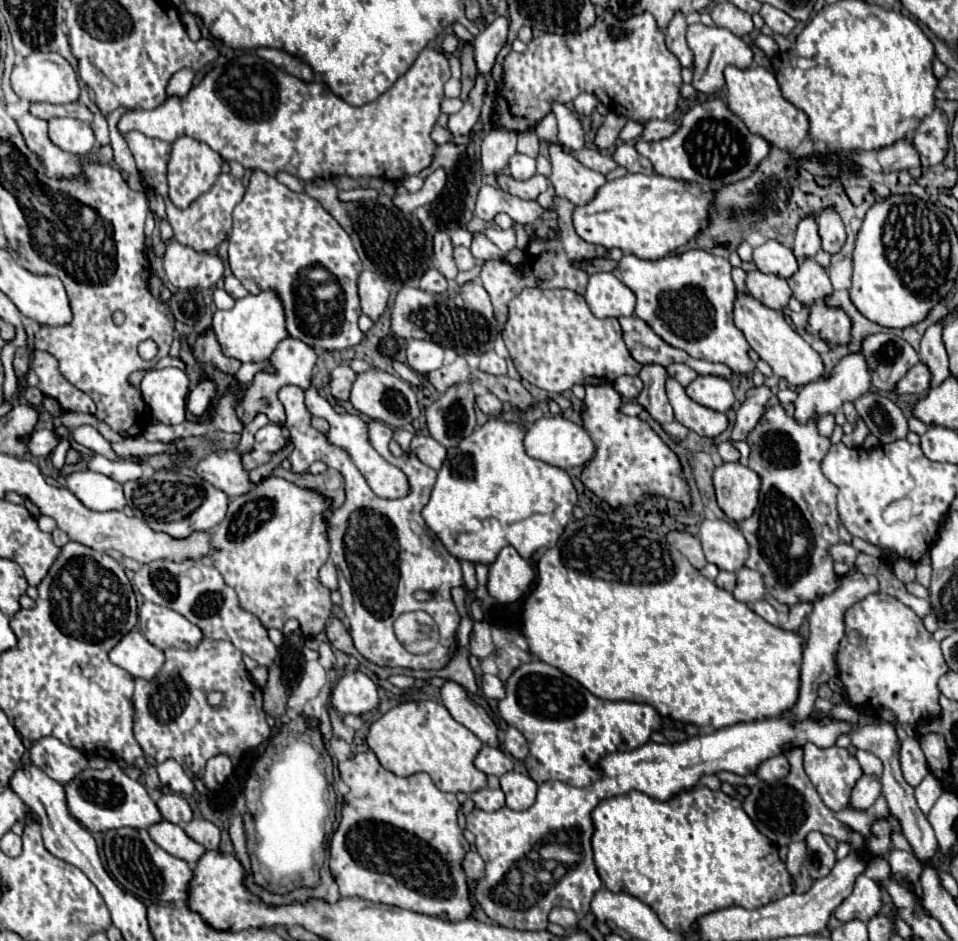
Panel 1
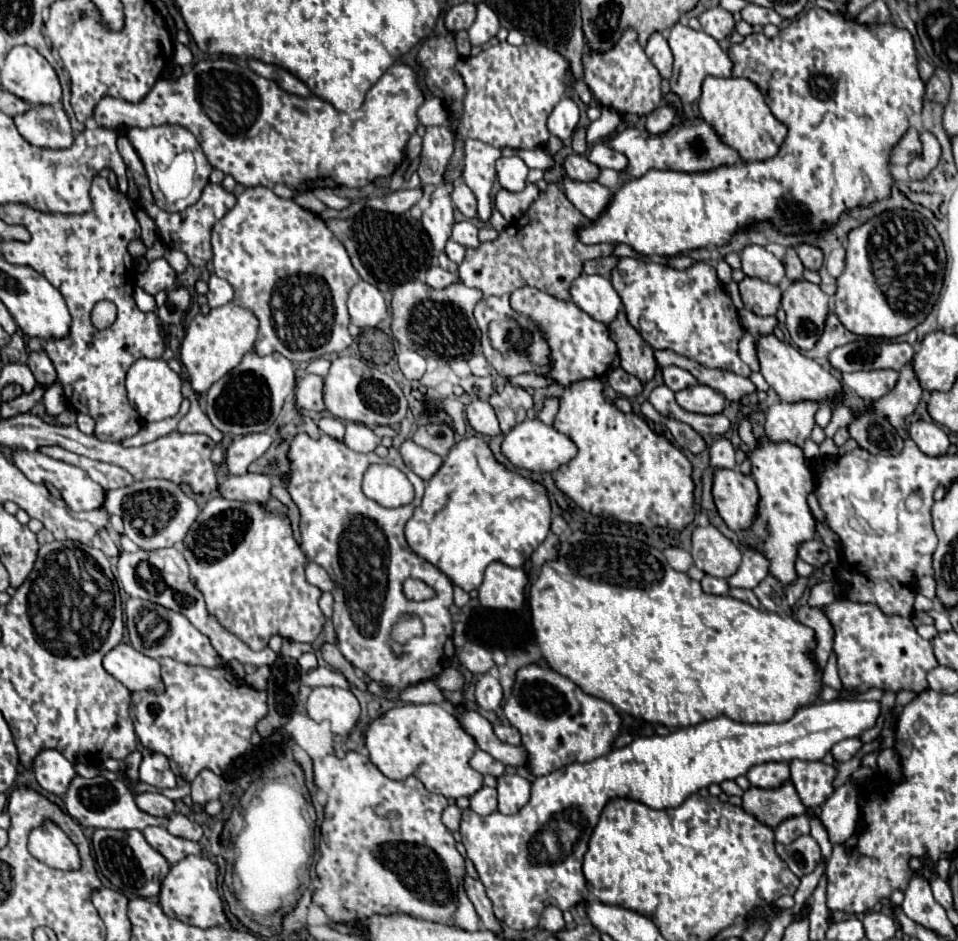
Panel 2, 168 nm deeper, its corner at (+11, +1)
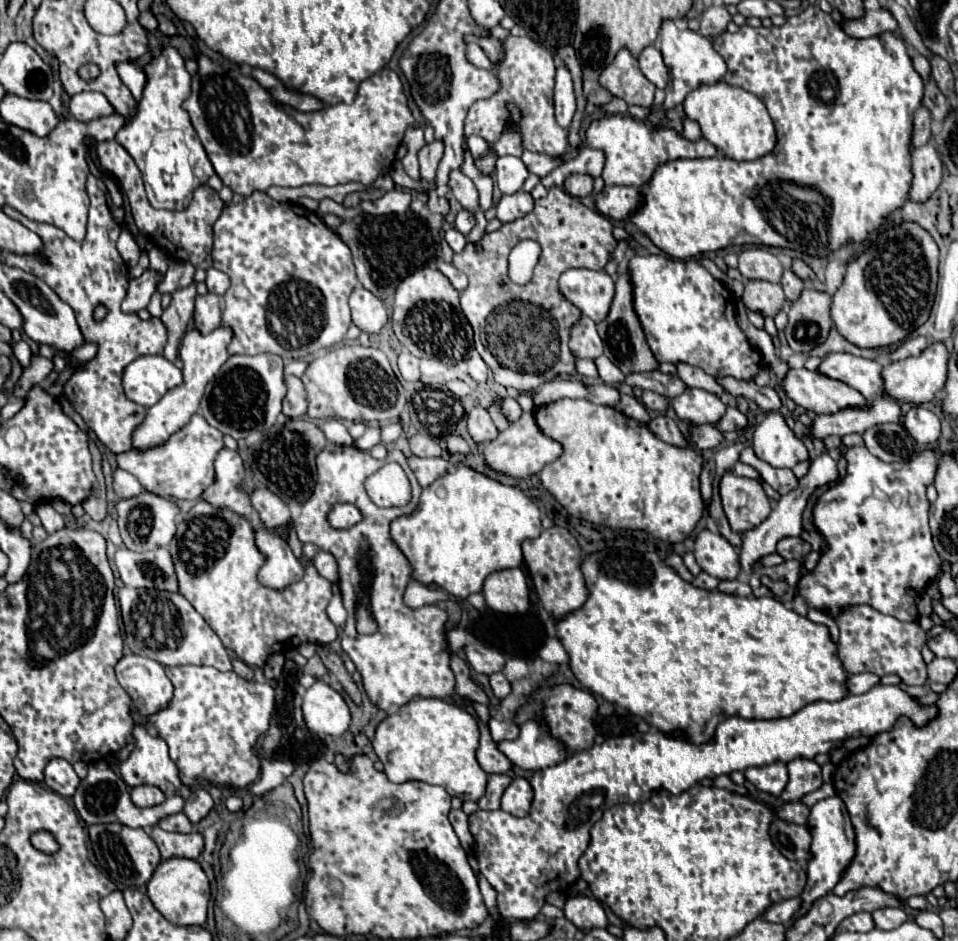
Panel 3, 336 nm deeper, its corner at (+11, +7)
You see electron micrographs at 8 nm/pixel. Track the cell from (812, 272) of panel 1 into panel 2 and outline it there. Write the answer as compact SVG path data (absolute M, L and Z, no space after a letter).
M798 280L784 292L782 308L786 312L786 328L798 350L810 350L820 340L828 316L828 294L820 286Z

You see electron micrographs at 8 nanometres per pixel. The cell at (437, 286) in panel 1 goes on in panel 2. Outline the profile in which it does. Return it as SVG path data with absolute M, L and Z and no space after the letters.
M432 266L426 274L426 284L432 288L446 288L448 284L454 284L454 282L458 282L458 276L454 276L448 270L442 270L440 266Z

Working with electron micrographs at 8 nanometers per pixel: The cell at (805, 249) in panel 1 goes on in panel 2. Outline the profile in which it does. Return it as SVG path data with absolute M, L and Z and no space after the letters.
M788 248L788 256L784 258L784 270L786 270L786 278L788 278L788 282L802 280L804 266L802 266L802 262L798 260L794 248Z

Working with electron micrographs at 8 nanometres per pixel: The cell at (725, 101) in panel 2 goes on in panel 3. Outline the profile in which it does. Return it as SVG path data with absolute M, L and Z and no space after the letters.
M724 80L700 84L684 100L684 112L702 128L702 136L734 160L756 160L770 154L776 146L776 128L764 102L748 90L730 86Z

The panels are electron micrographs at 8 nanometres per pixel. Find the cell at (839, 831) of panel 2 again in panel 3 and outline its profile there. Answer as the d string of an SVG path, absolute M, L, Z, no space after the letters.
M840 796L818 800L812 806L812 812L808 818L808 828L812 832L812 848L810 850L812 850L814 858L808 862L808 882L800 894L802 904L800 904L800 910L796 912L796 918L804 916L810 910L810 904L814 904L814 900L818 900L820 896L824 896L826 892L830 892L836 886L844 868L854 858L854 828L846 814L846 832L844 832L844 810L846 810L846 806Z

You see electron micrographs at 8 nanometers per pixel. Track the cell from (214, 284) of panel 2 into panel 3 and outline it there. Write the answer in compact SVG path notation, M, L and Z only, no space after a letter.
M208 268L206 270L206 284L208 284L208 292L216 294L216 296L224 296L226 290L230 288L230 278L216 270L216 268Z

